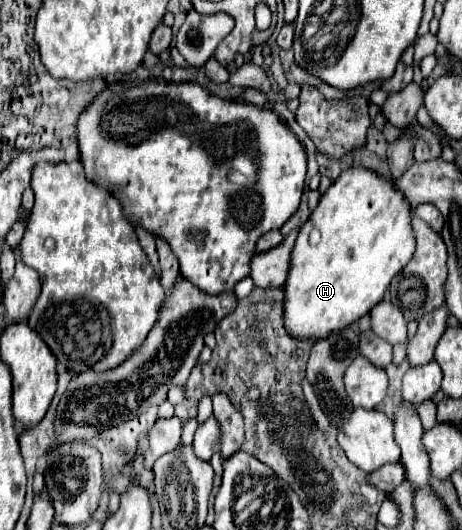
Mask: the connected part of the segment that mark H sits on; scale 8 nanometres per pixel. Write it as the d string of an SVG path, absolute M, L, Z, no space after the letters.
M351 167L347 171L341 173L339 179L333 181L333 185L329 187L329 191L321 197L319 205L315 207L315 211L309 215L307 223L301 227L295 247L291 251L291 263L289 263L289 275L287 275L287 283L285 287L285 305L283 305L283 325L287 335L295 337L295 339L325 339L329 337L333 331L341 331L345 327L349 327L351 323L355 323L357 319L361 319L363 315L367 315L381 299L383 293L387 291L391 279L407 265L407 261L411 259L411 255L415 253L415 237L411 231L411 211L407 211L407 203L403 203L399 199L399 195L395 195L395 191L391 191L391 181L379 177L373 171L367 171L363 167Z

